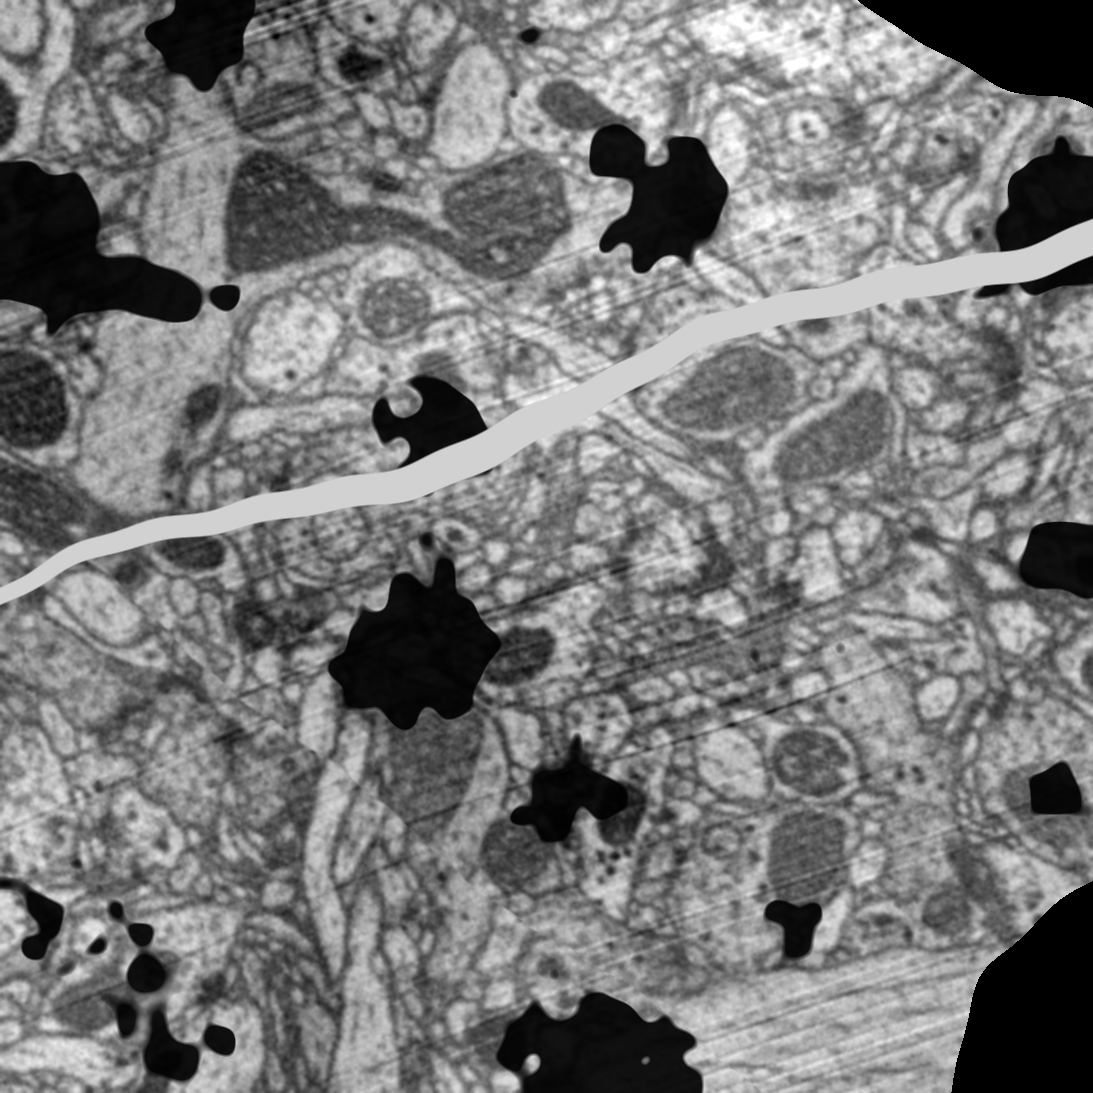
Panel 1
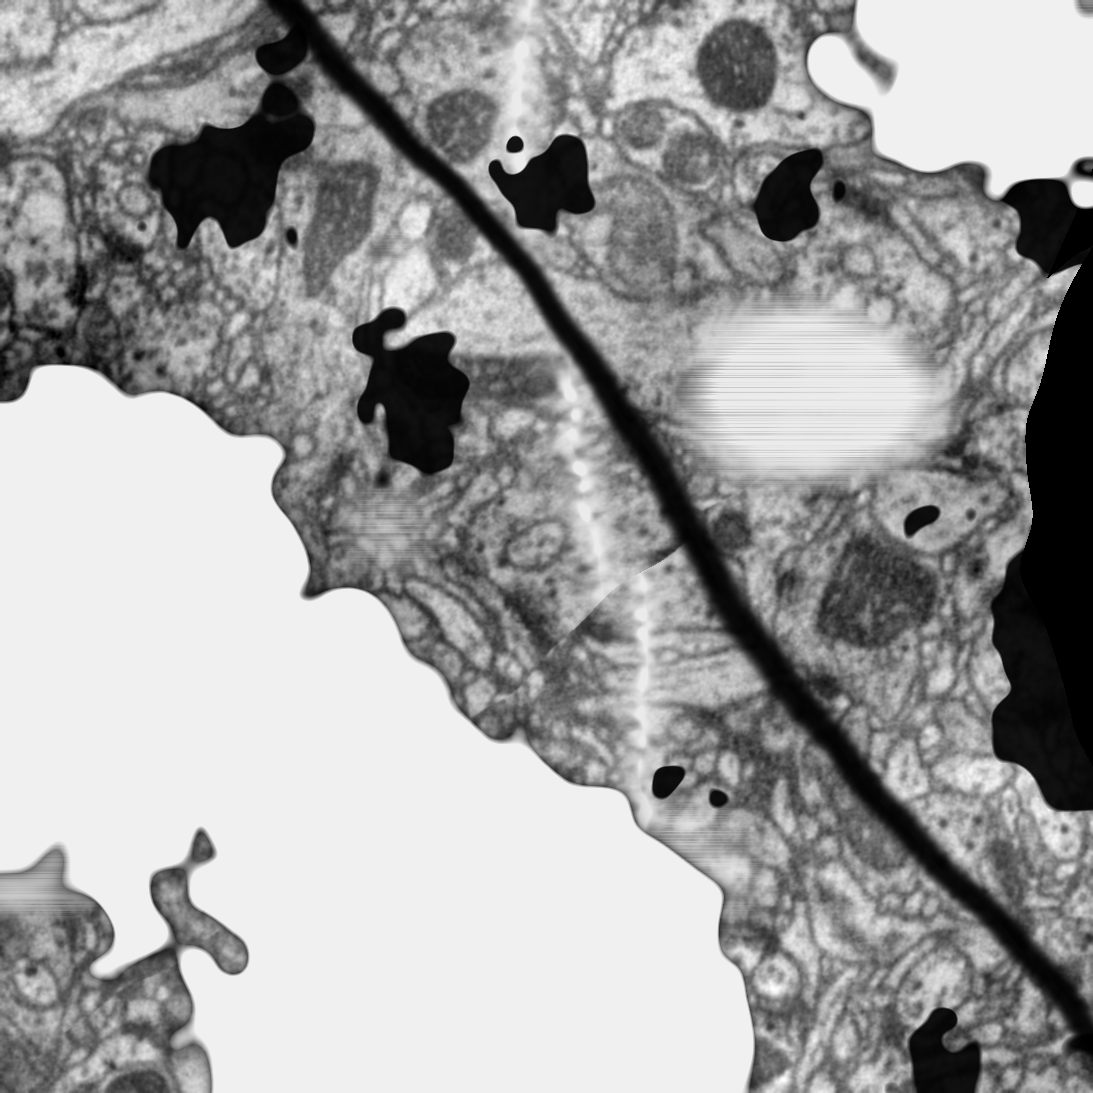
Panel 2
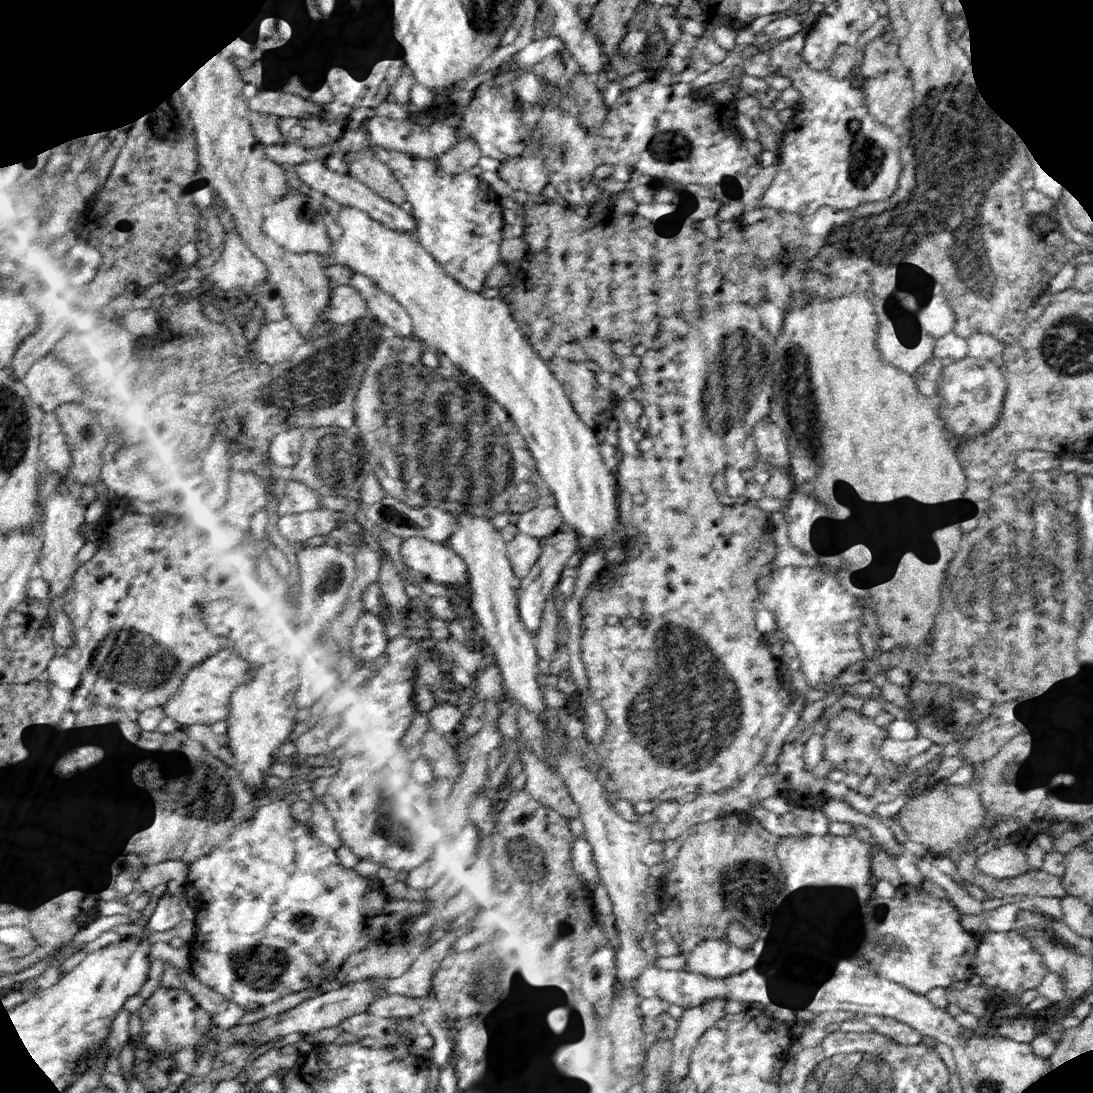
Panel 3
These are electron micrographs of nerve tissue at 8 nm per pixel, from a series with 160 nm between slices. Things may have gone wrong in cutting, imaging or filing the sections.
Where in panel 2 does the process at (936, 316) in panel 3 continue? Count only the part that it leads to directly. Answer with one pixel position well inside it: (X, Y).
(415, 219)

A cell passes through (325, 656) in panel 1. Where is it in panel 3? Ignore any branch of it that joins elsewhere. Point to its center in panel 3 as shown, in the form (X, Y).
(536, 588)

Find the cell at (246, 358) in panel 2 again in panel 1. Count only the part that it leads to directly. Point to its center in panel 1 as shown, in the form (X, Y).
(63, 734)

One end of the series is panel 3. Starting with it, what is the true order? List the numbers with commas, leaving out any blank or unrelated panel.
3, 2, 1

